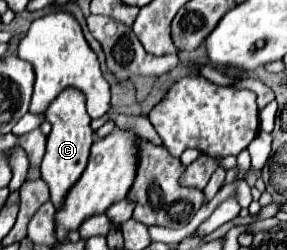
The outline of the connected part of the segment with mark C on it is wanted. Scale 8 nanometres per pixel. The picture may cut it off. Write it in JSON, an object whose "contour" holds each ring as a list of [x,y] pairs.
{"contour":[[[71,89],[63,91],[51,103],[51,109],[47,109],[47,121],[51,123],[53,129],[47,137],[47,151],[45,151],[45,157],[43,157],[41,175],[43,175],[43,181],[51,189],[51,203],[59,211],[63,207],[65,195],[79,181],[79,175],[83,175],[87,161],[89,161],[91,145],[93,145],[93,131],[89,127],[91,117],[85,111],[83,95],[79,95],[79,91],[71,91]]]}

